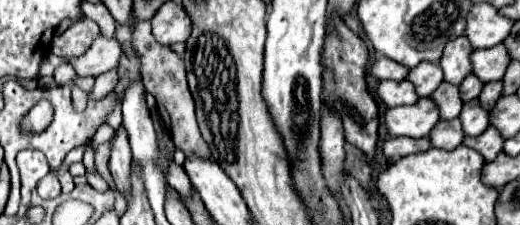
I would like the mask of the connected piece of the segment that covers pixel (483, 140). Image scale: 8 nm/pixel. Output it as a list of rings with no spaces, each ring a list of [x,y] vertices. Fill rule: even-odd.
[[[488,127],[482,135],[478,135],[478,137],[466,137],[462,143],[468,145],[468,147],[472,147],[472,149],[476,149],[484,157],[484,161],[490,163],[502,151],[504,139],[502,139],[502,135],[494,127]]]

